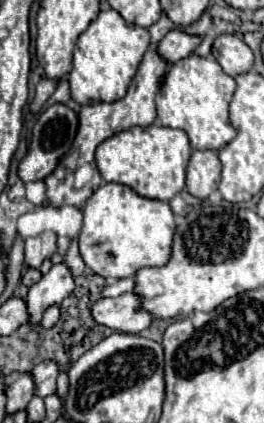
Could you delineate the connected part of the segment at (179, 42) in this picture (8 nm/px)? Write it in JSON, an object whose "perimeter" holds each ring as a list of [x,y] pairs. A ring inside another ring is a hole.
{"perimeter":[[[171,30],[157,46],[157,54],[171,66],[175,62],[179,62],[181,58],[187,58],[195,48],[197,42],[201,42],[201,38],[197,36],[189,36],[181,30]]]}

